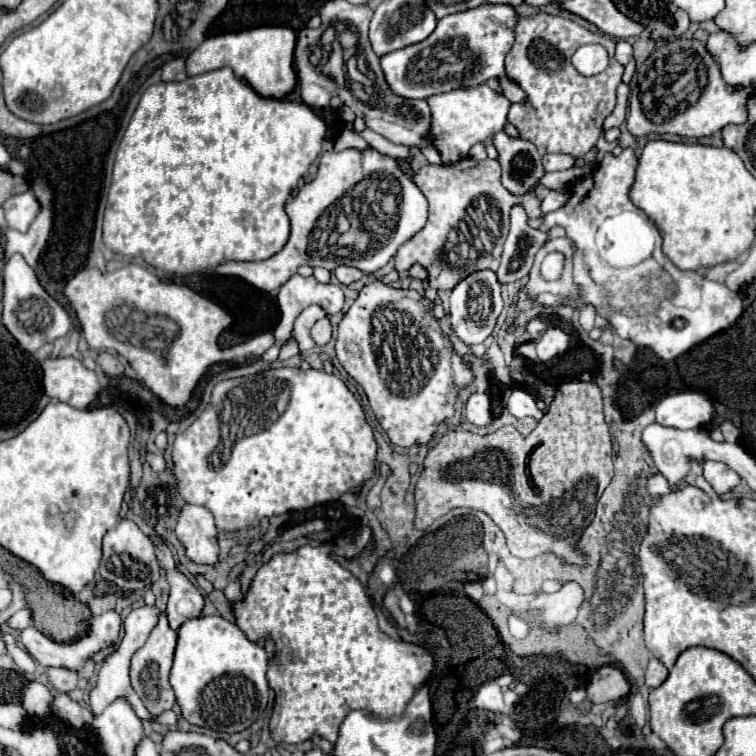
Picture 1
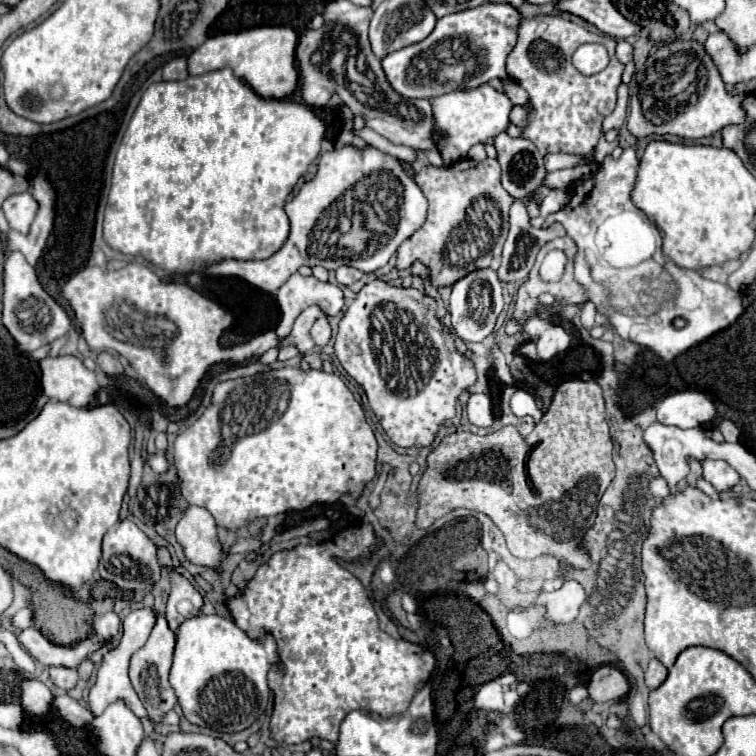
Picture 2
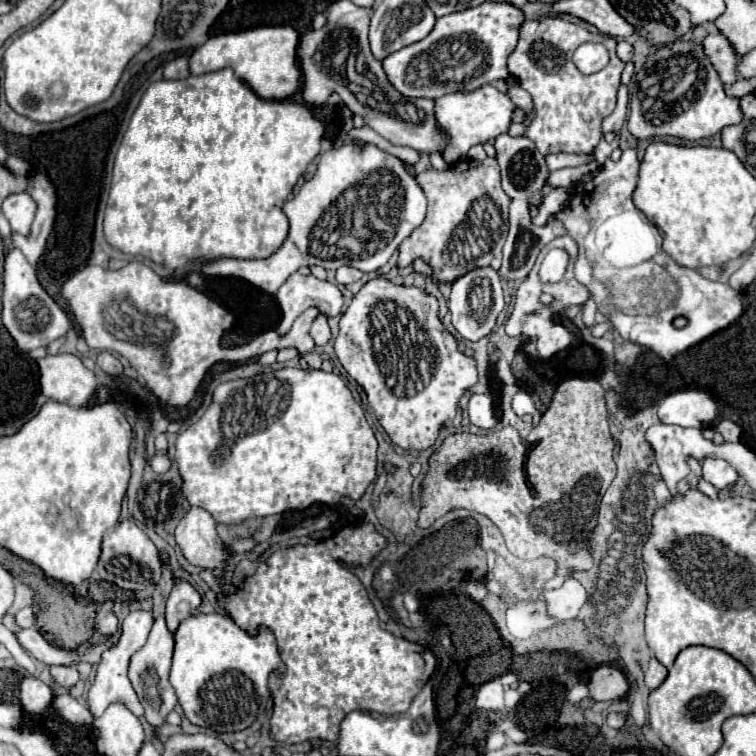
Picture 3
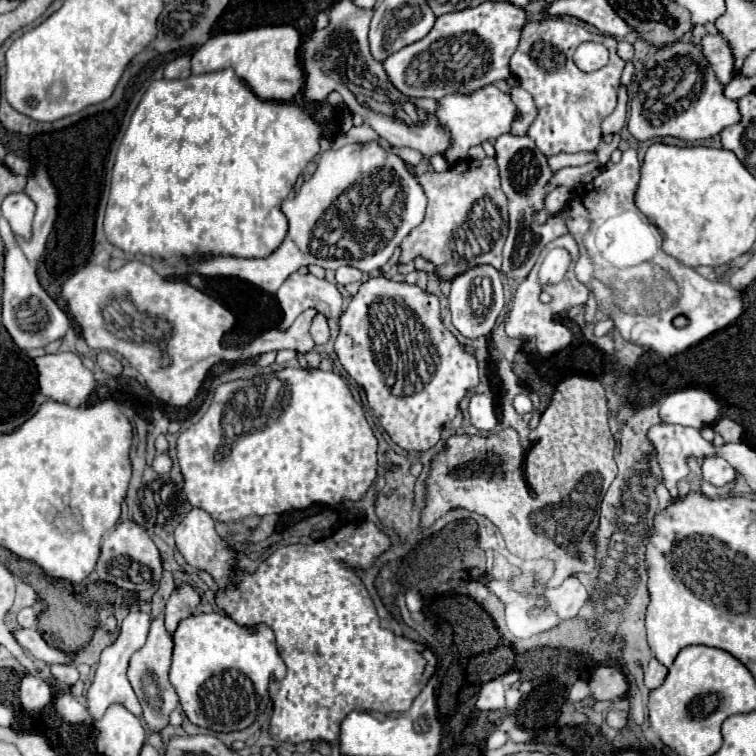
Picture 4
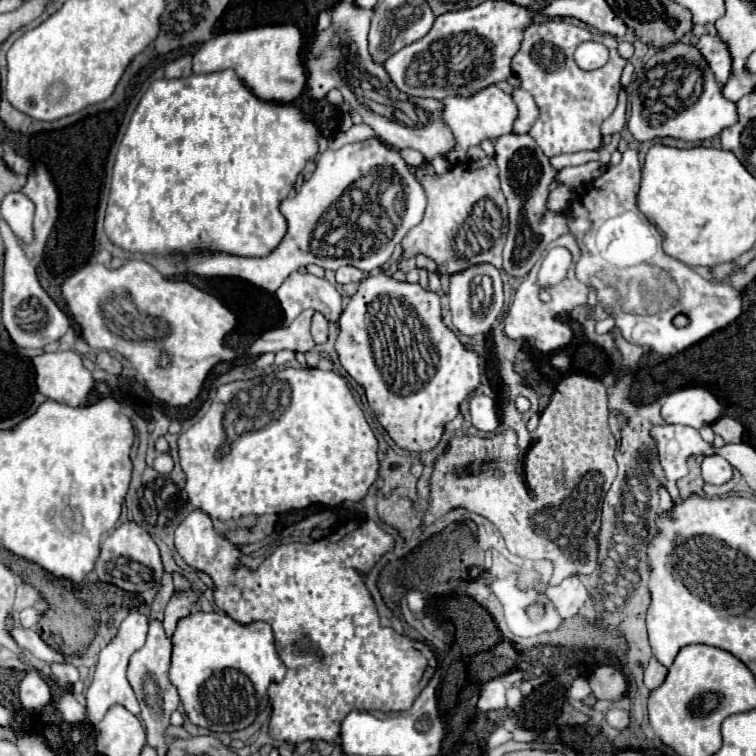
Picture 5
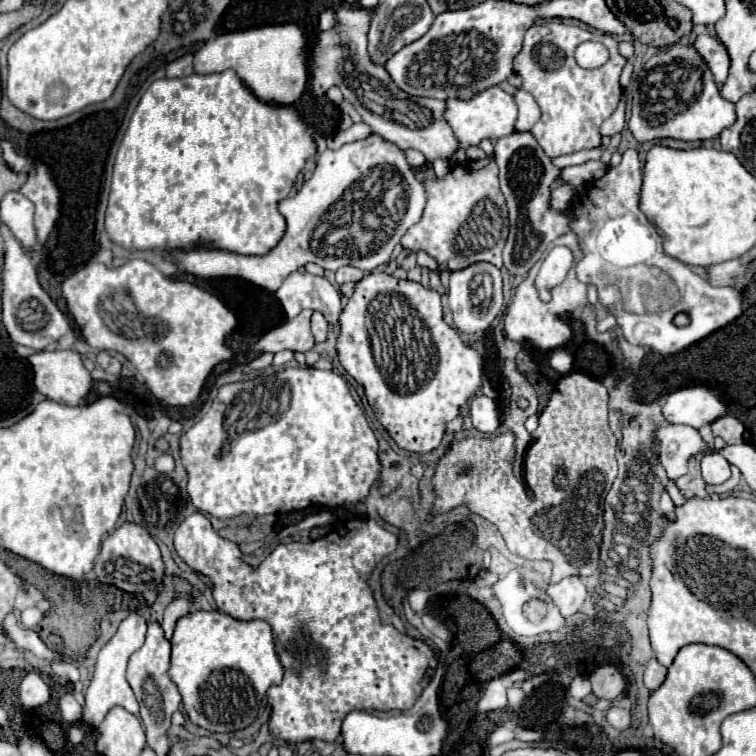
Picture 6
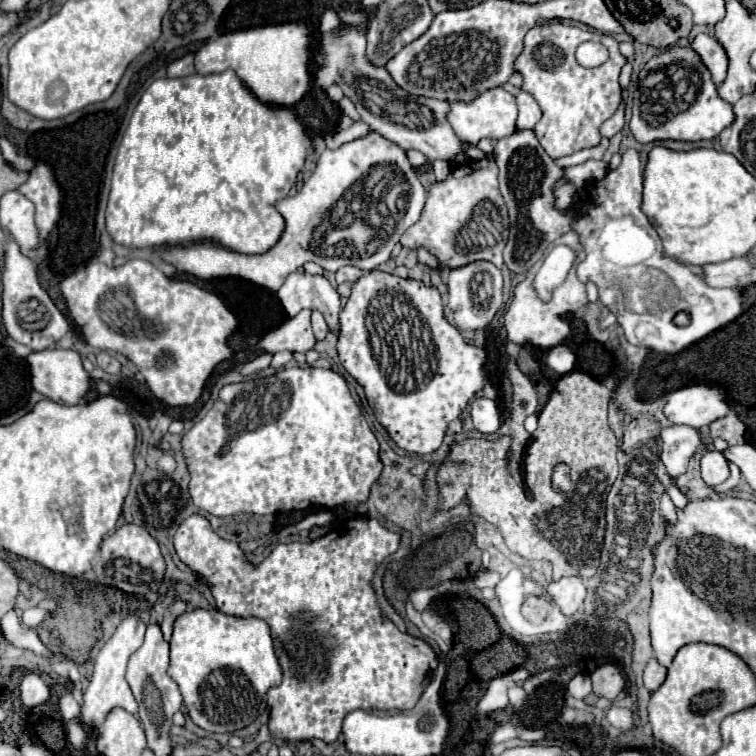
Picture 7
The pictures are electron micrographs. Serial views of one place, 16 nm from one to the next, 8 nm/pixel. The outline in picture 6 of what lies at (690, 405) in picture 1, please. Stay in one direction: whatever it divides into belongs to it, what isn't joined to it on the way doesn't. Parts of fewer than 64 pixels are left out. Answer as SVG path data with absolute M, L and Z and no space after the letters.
M688 386L672 392L662 408L670 424L686 424L692 428L702 428L714 420L728 414L728 404L724 402L720 390L708 386Z

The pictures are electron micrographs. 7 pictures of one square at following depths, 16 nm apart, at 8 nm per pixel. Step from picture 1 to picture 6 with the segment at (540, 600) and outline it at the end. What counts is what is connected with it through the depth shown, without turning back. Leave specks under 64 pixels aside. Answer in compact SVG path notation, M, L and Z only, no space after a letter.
M570 576L570 578L560 580L558 584L550 584L546 594L560 608L560 612L568 618L576 614L586 600L586 588L578 576Z

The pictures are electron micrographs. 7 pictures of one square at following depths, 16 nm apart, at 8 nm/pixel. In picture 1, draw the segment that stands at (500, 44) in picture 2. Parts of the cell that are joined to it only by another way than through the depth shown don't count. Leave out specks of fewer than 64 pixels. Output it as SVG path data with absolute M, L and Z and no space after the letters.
M482 4L438 20L436 30L418 44L380 58L390 88L404 98L430 98L458 88L474 88L490 78L504 78L504 60L516 38L518 14L508 4Z

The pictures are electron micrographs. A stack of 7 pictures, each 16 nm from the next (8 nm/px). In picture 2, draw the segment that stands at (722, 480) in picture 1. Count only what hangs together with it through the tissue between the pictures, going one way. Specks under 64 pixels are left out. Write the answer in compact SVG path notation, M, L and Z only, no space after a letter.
M704 460L702 462L704 468L704 480L708 480L718 492L728 490L732 486L738 484L738 472L732 470L728 464L724 464L724 460Z

